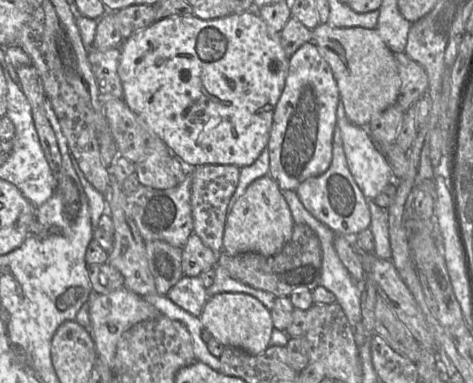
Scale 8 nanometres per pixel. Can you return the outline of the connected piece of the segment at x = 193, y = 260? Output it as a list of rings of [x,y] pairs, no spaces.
[[[194,233],[182,248],[182,271],[187,277],[197,277],[217,265],[219,253],[206,247]]]

